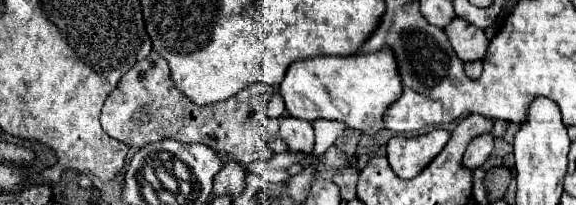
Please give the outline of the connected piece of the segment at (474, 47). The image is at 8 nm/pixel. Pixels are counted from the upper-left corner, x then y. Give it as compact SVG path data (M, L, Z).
M457 17L451 21L445 33L461 61L481 61L485 57L489 41L479 27L469 25L467 21Z

